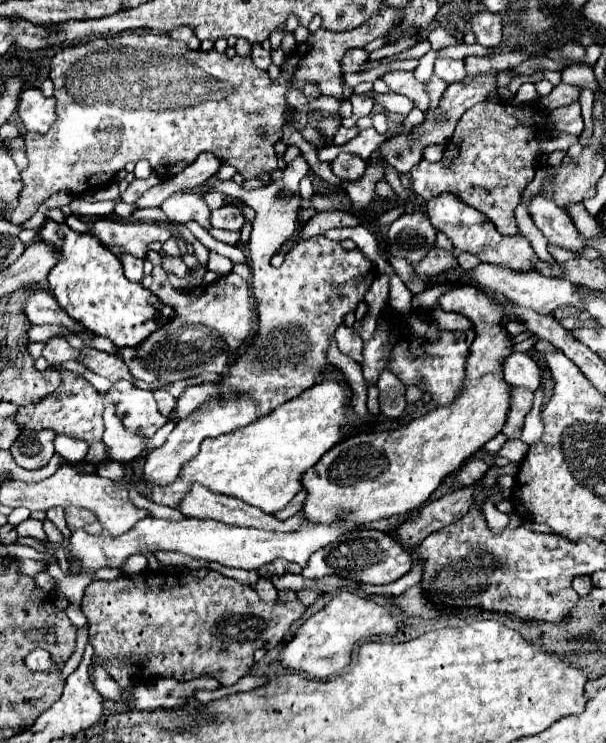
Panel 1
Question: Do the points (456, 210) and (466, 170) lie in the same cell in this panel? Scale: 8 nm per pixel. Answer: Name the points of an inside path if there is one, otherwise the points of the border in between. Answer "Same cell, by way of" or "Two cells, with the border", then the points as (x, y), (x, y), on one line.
Two cells, with the border (425, 201), (442, 193), (452, 193), (452, 195), (456, 195), (456, 197), (465, 201), (468, 205), (483, 213), (496, 226), (498, 233), (505, 236)

